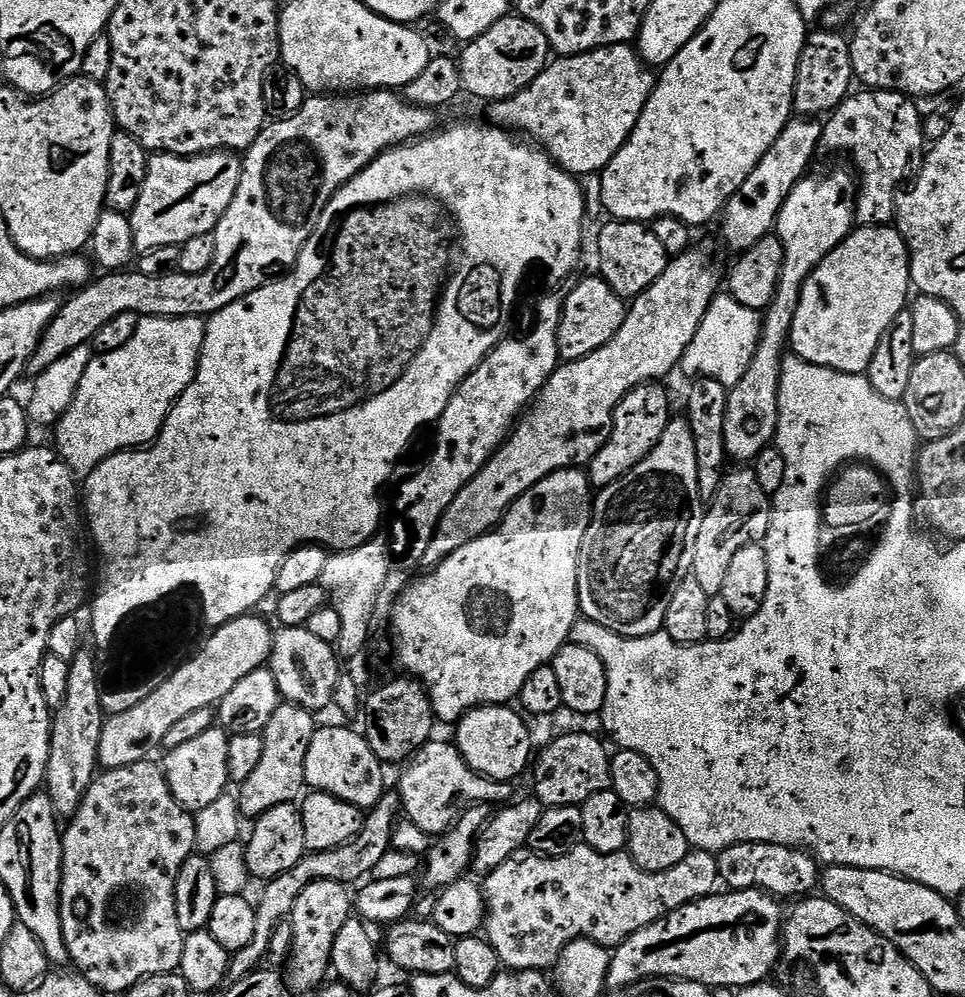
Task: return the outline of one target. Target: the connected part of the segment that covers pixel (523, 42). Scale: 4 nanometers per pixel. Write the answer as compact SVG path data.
M519 14L503 16L486 30L486 34L467 41L463 48L464 53L458 56L463 91L469 92L476 100L487 102L505 100L530 86L534 78L548 67L553 55L546 34Z

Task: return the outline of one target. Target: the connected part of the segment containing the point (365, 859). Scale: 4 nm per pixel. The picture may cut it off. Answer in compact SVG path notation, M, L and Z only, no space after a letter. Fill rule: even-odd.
M385 794L365 815L362 830L353 840L329 852L314 852L305 855L304 859L298 862L298 866L294 866L286 874L278 874L278 878L267 881L263 885L264 893L256 904L254 938L250 938L250 946L242 946L242 950L231 953L228 961L228 980L241 980L261 967L264 955L270 946L270 938L274 938L274 930L278 930L283 920L291 917L294 902L298 902L298 894L302 894L302 890L306 890L310 882L333 880L345 886L352 886L355 880L363 881L371 877L374 866L378 866L378 861L382 859L382 854L386 854L392 848L392 835L401 812L402 803L399 795Z

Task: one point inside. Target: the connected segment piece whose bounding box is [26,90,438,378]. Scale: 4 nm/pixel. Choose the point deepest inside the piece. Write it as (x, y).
(288, 175)

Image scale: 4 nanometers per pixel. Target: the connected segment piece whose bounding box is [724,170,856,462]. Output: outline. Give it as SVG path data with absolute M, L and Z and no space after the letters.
M840 170L828 172L825 176L809 175L799 180L794 190L786 198L782 210L776 219L775 235L780 237L784 247L784 261L782 262L782 274L778 278L778 286L770 306L762 313L762 325L760 341L754 350L754 358L742 374L739 382L731 388L728 394L726 406L726 426L724 427L724 451L727 459L740 460L736 462L755 461L756 455L762 449L769 447L775 441L776 427L778 426L778 394L780 393L780 366L784 362L786 349L792 338L792 323L794 314L798 310L798 302L802 294L802 286L810 278L813 269L826 258L826 254L833 252L854 228L856 180Z

